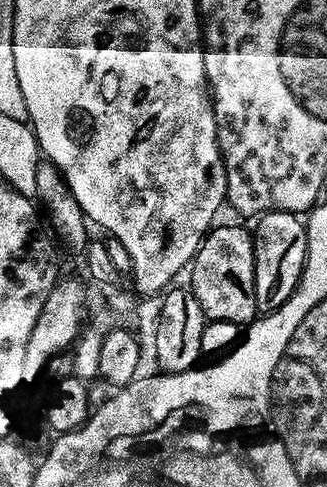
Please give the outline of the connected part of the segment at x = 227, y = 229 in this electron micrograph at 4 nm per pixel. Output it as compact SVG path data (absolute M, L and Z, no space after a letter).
M220 224L206 232L205 241L193 255L188 283L195 298L199 298L199 306L203 306L206 321L235 322L248 326L259 315L255 296L254 233L237 224Z

